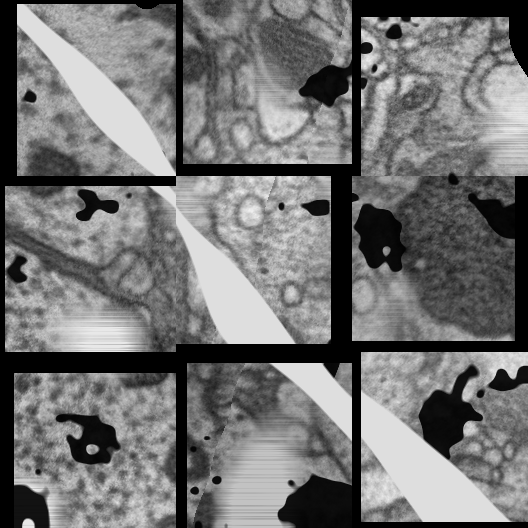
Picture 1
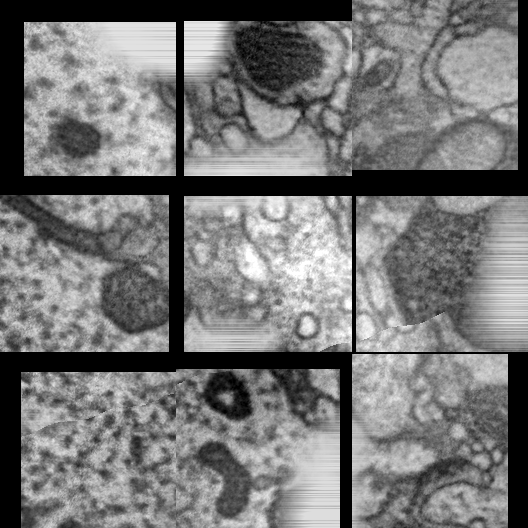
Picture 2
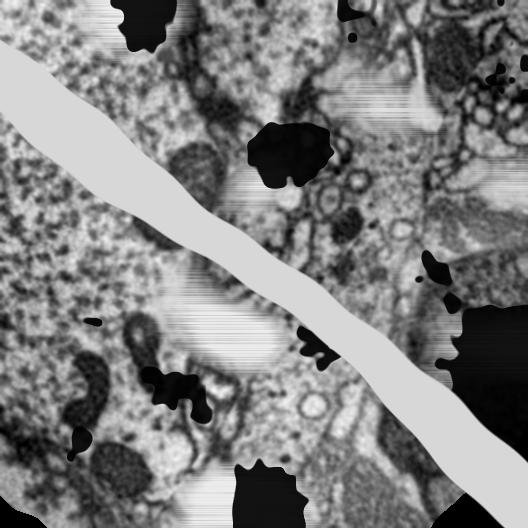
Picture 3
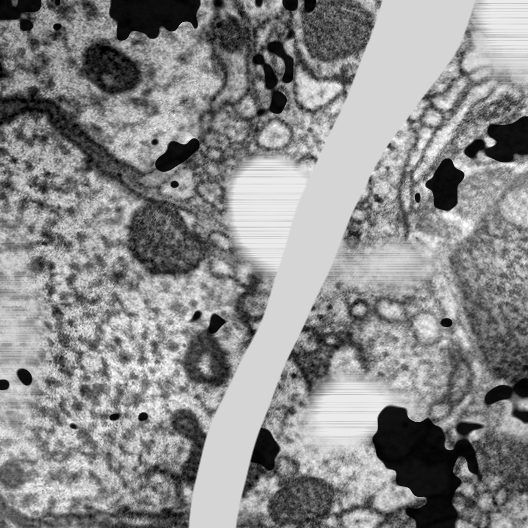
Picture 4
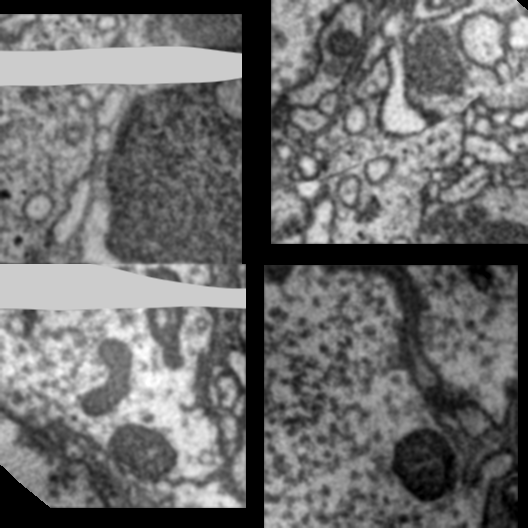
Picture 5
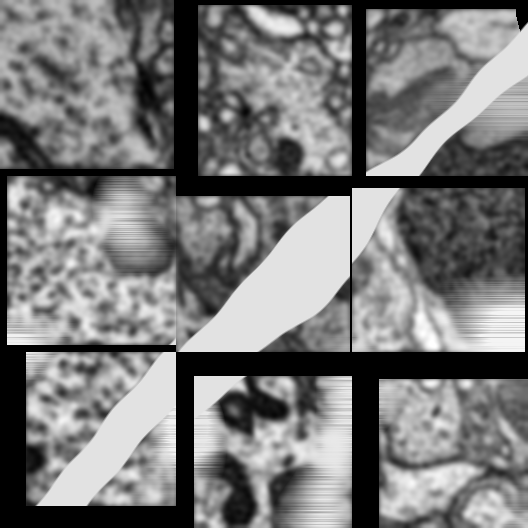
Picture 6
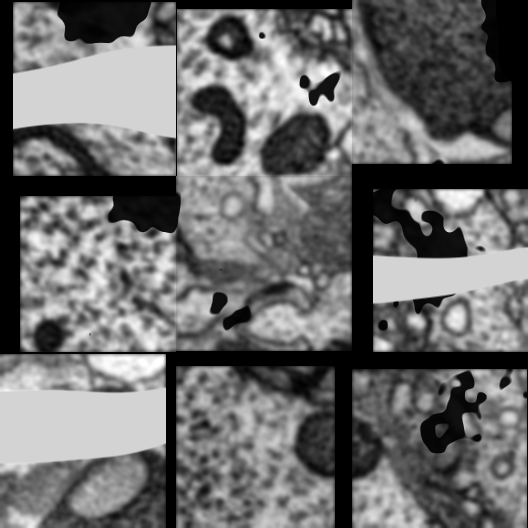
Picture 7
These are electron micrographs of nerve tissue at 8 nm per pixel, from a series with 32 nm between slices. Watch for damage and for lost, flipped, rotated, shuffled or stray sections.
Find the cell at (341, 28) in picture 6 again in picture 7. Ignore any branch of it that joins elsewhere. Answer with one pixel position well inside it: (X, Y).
(511, 197)

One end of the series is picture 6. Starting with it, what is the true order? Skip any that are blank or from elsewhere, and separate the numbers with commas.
6, 3, 5, 7, 2, 1, 4

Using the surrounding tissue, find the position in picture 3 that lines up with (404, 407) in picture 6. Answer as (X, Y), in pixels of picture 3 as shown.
(271, 414)

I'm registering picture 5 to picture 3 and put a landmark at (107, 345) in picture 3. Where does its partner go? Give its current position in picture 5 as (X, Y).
(130, 330)

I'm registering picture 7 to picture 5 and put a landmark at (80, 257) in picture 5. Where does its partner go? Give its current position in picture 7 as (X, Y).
(295, 210)

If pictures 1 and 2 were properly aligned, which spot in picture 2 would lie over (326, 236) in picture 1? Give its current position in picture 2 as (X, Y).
(338, 268)

